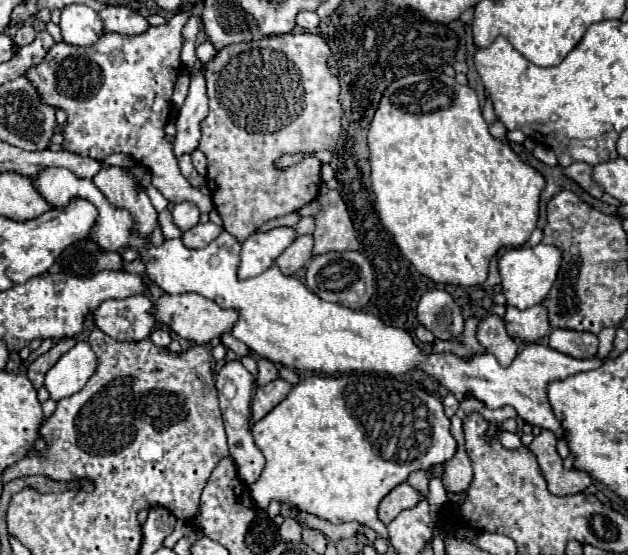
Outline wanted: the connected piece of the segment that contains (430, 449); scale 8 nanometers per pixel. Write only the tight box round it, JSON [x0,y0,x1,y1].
[249,373,455,539]

